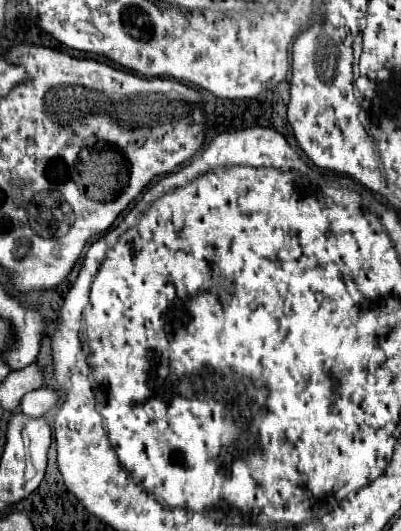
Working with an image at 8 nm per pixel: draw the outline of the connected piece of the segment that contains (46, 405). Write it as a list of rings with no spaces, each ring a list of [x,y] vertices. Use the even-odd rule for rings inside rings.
[[[37,388],[37,390],[27,392],[21,398],[19,410],[29,418],[39,418],[39,416],[45,416],[55,406],[55,402],[57,402],[57,394],[53,390]]]

